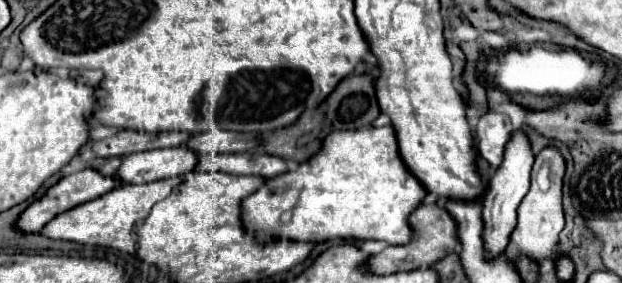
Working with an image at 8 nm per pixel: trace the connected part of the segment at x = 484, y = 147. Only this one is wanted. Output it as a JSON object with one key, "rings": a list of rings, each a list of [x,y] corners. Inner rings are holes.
{"rings":[[[485,112],[479,118],[475,128],[477,150],[481,158],[491,166],[491,170],[497,170],[501,166],[505,144],[509,142],[511,132],[513,132],[513,126],[507,114]]]}

